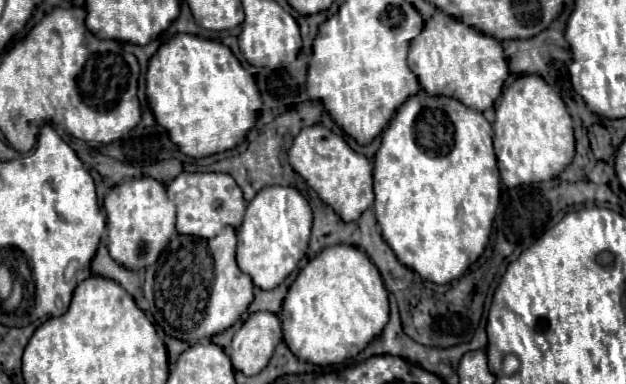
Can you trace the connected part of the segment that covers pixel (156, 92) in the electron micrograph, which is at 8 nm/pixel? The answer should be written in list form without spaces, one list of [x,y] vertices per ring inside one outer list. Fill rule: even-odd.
[[[176,34],[150,58],[146,72],[146,96],[156,122],[168,130],[170,140],[180,148],[180,152],[192,158],[224,152],[240,144],[246,138],[246,132],[254,126],[262,106],[254,78],[240,66],[232,50],[222,42],[198,38],[192,34]]]

